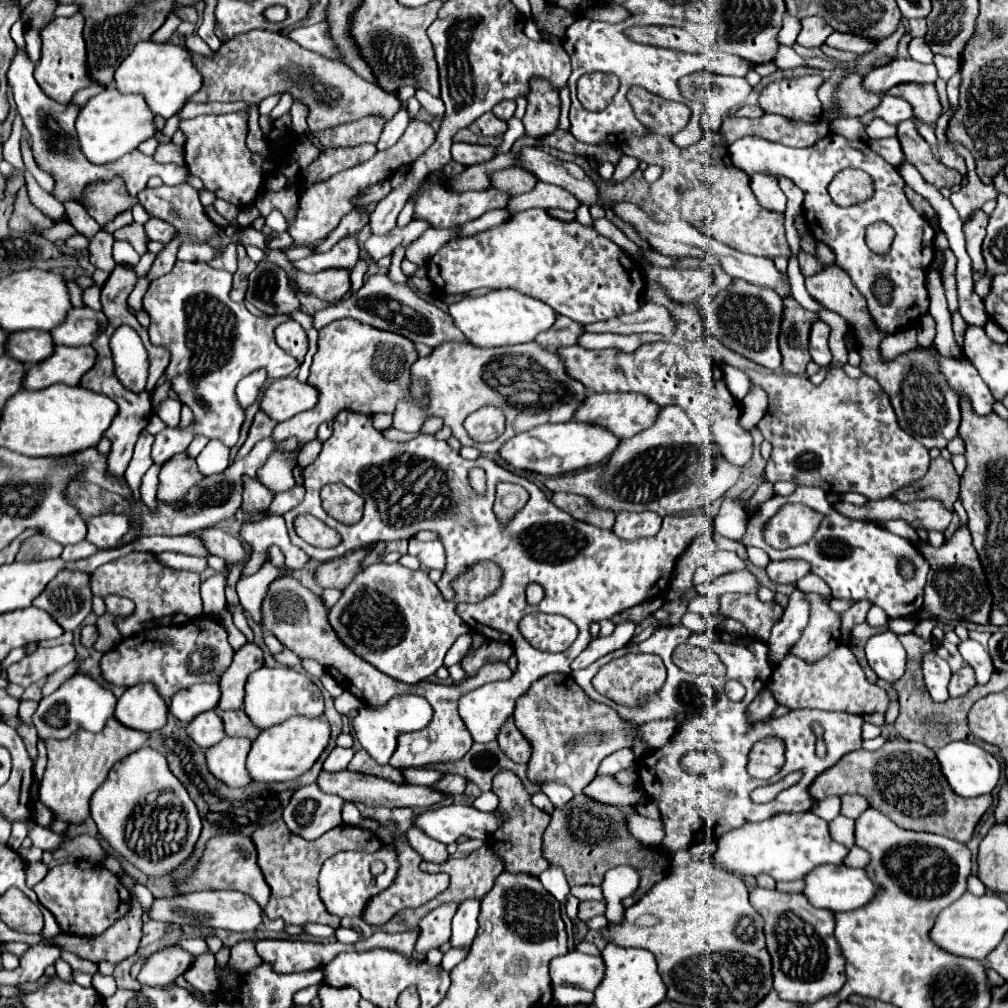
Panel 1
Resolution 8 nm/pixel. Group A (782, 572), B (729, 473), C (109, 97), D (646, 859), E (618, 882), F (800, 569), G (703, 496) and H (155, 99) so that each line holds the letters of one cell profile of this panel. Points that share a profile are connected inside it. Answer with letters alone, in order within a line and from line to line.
A F
B G
C
D
E
H

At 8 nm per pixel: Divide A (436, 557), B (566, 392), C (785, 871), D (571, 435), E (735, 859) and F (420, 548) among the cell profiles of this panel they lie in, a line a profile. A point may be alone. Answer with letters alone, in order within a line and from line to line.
A F
B
C E
D

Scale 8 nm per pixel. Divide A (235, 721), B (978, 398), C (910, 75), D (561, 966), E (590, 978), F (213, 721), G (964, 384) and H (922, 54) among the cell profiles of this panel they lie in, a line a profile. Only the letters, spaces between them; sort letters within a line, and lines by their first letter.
A
B G
C
D E
F
H

